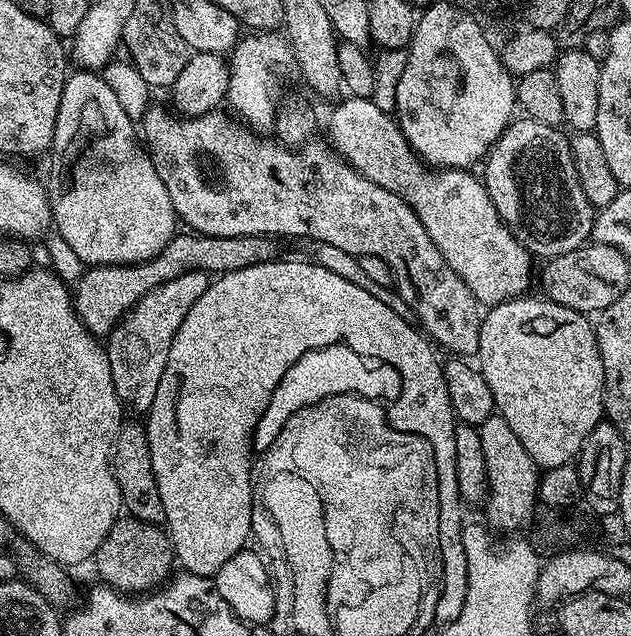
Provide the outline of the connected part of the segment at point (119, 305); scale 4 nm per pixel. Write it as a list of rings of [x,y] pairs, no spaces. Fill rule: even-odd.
[[[177,232],[154,256],[133,266],[90,266],[83,272],[80,283],[74,286],[74,305],[80,322],[92,334],[107,336],[112,327],[136,306],[146,292],[174,280],[191,270],[202,270],[209,276],[229,274],[238,268],[250,268],[254,264],[266,264],[281,257],[276,247],[277,239],[266,234],[250,236],[201,236],[195,232]]]

